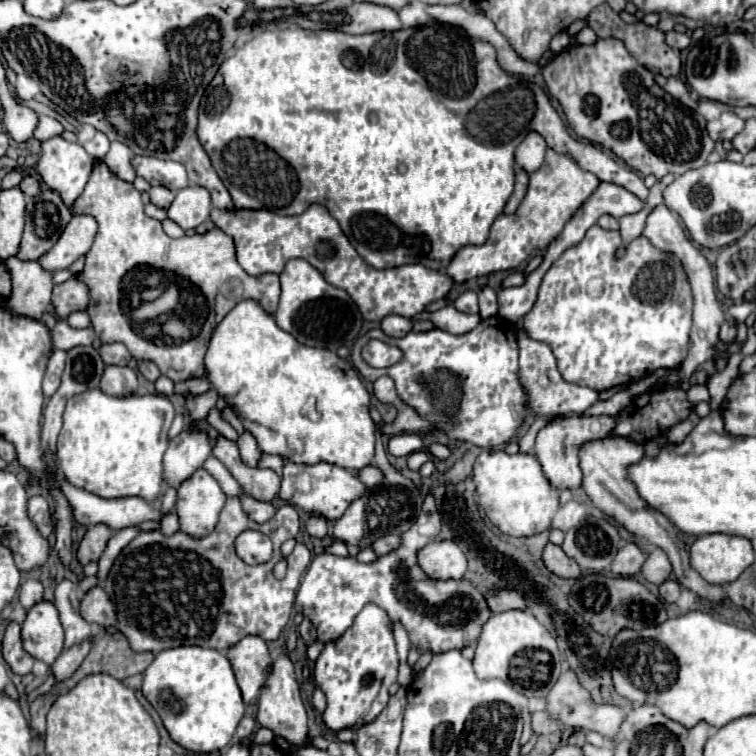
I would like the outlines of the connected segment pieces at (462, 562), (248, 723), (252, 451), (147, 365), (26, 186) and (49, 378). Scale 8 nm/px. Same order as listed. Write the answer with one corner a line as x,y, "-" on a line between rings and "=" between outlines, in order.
438,540
426,544
420,554
418,562
422,570
434,580
448,580
448,578
462,578
466,572
466,554
458,548
456,542
=
244,716
242,722
240,722
238,728
236,728
236,738
238,738
240,742
246,742
246,740
254,734
254,726
256,726
256,720
250,718
250,716
=
244,432
240,438
238,438
238,448
240,448
240,456
242,460
248,464
248,466
256,466
258,464
258,458
260,458
260,450
256,446
256,440
250,432
=
138,362
138,370
142,372
142,376
150,382
156,382
160,378
160,370
152,364
152,362
=
24,176
22,182
20,182
20,190
26,194
26,196
36,196
40,194
40,182
36,176
=
54,350
50,360
48,360
44,382
42,382
42,390
44,390
46,398
50,398
60,386
62,372
64,372
64,360
66,360
66,352
64,350

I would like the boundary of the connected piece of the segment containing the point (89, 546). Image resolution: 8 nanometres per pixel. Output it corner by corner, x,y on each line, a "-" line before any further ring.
96,524
96,526
90,526
78,546
78,560
82,564
88,564
88,562
94,562
100,558
100,554
104,552
108,540
112,536
112,530
106,526
106,524

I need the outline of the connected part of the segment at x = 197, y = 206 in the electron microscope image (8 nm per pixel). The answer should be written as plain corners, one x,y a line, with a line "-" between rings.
188,186
176,192
176,198
168,208
168,218
184,230
190,230
208,220
210,210
210,192
204,186

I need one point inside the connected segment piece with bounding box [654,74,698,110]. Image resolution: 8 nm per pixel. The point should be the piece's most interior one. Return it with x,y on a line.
677,88

